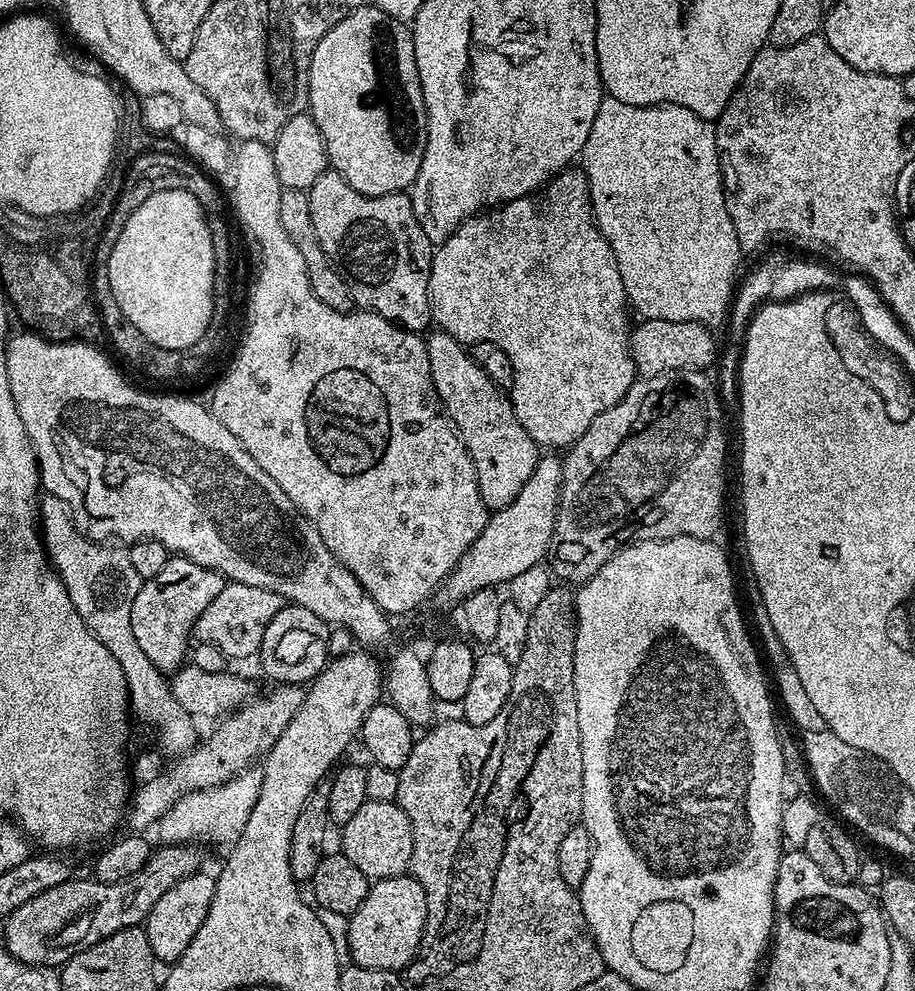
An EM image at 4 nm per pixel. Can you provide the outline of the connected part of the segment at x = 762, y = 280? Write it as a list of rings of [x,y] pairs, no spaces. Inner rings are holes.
[[[776,252],[774,254],[768,255],[764,260],[760,261],[744,279],[741,279],[739,286],[734,294],[732,307],[729,311],[728,327],[730,326],[730,338],[732,343],[730,343],[724,350],[722,350],[722,355],[718,360],[718,369],[720,368],[720,380],[718,379],[718,391],[721,395],[721,405],[730,410],[737,405],[738,402],[738,377],[739,377],[739,367],[740,360],[743,356],[743,341],[746,333],[749,321],[755,315],[755,312],[761,307],[761,304],[765,303],[781,303],[785,300],[795,299],[797,296],[804,295],[807,292],[821,291],[821,290],[832,290],[835,289],[835,284],[837,287],[838,278],[836,282],[835,272],[822,265],[818,264],[812,260],[806,260],[804,258],[791,258],[790,255],[784,252]]]

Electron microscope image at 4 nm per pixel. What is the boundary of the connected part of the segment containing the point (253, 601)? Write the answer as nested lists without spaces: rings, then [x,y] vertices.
[[[225,583],[222,594],[218,594],[218,598],[214,598],[214,602],[202,610],[202,618],[198,618],[196,623],[195,639],[218,646],[218,650],[222,650],[222,654],[233,661],[244,660],[247,656],[255,657],[262,646],[266,626],[270,626],[270,618],[274,618],[274,614],[278,614],[278,610],[285,606],[286,601],[274,594],[274,590]]]

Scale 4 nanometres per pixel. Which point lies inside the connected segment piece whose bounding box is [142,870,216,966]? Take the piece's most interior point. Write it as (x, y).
(177, 916)

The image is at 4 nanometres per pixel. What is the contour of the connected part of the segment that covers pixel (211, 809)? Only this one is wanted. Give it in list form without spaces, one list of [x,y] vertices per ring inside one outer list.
[[[253,766],[241,772],[225,784],[207,788],[201,792],[191,792],[182,797],[161,818],[158,825],[161,841],[164,844],[224,844],[231,846],[246,827],[246,818],[250,818],[250,810],[254,810],[254,802],[258,802],[258,790],[262,790],[262,771]]]

